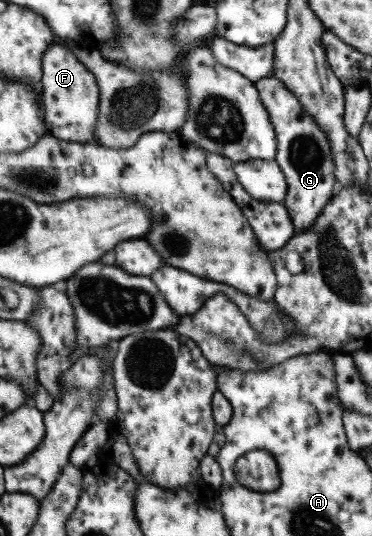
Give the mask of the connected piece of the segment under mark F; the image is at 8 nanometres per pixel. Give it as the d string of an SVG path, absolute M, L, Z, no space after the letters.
M56 40L42 53L39 91L45 108L43 123L46 134L66 142L98 145L92 137L99 97L94 75L72 51L56 43Z

